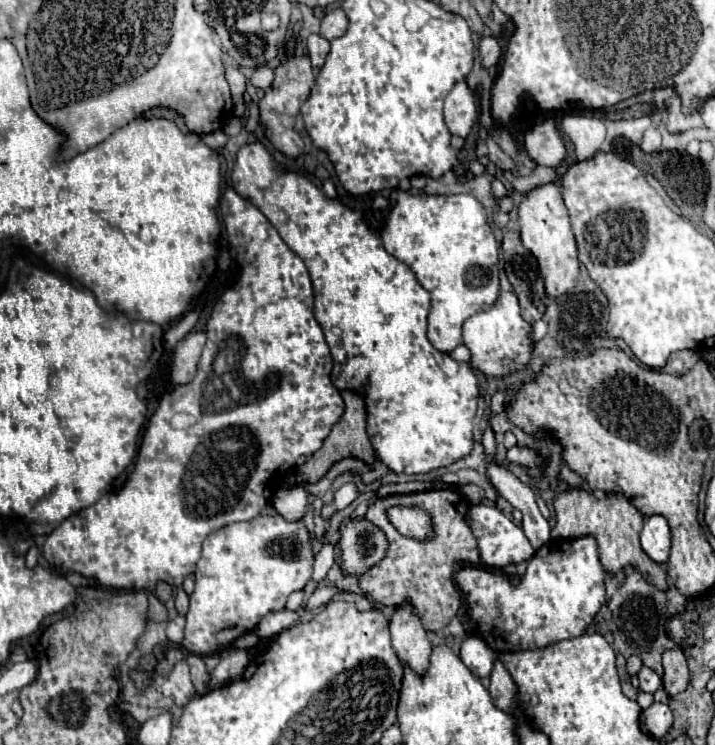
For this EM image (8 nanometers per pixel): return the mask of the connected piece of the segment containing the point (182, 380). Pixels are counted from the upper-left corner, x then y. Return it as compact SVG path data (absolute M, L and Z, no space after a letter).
M191 332L184 341L178 343L172 363L172 383L186 385L196 375L196 365L204 349L207 337L204 332Z

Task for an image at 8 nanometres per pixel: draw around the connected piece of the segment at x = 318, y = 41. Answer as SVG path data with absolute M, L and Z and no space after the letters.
M310 35L306 45L308 45L310 59L312 59L312 67L320 69L326 61L326 55L330 53L330 41L326 41L322 35Z

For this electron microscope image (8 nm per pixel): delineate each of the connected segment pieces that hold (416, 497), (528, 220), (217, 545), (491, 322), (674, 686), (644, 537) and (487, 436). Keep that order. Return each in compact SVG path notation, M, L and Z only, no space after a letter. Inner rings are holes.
M430 489L410 495L390 495L374 501L366 509L364 519L384 531L388 549L382 563L376 563L374 567L370 567L370 571L356 577L364 595L384 607L396 609L402 605L410 605L416 609L420 623L424 625L426 631L442 631L462 607L462 595L454 585L454 571L460 569L462 565L480 563L476 539L466 525L466 511L468 511L466 497L454 489ZM396 505L422 507L424 511L430 511L434 535L426 541L418 541L398 533L398 529L386 519L386 509Z
M548 183L548 185L532 189L518 207L518 221L522 229L524 247L530 249L534 257L538 259L540 273L544 277L546 295L560 297L572 291L580 277L580 261L578 261L576 239L570 227L570 217L568 217L568 211L564 207L564 201L556 183Z
M258 515L252 521L232 523L206 537L202 557L196 567L196 589L190 595L190 611L186 613L186 629L182 647L196 655L214 655L234 643L246 631L256 629L258 621L274 609L282 609L292 591L304 589L314 567L310 533L302 521L288 523L280 515Z
M500 293L490 311L476 313L464 323L464 345L472 353L470 365L494 379L502 379L524 369L532 361L534 341L530 339L530 333L532 325L522 319L518 297L514 293Z
M682 649L666 651L662 657L664 663L664 689L670 695L678 695L688 687L690 682L690 673L687 664L686 655Z
M652 515L644 521L640 543L650 559L660 565L666 563L670 555L670 527L662 515Z
M490 419L483 433L482 445L484 445L484 449L486 449L486 457L492 461L492 459L494 459L494 451L496 451L496 441L490 425Z

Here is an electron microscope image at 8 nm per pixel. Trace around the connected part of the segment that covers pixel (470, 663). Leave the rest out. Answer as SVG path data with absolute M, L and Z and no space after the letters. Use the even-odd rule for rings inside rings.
M470 635L460 649L460 659L476 677L488 677L494 667L496 653L480 639Z

